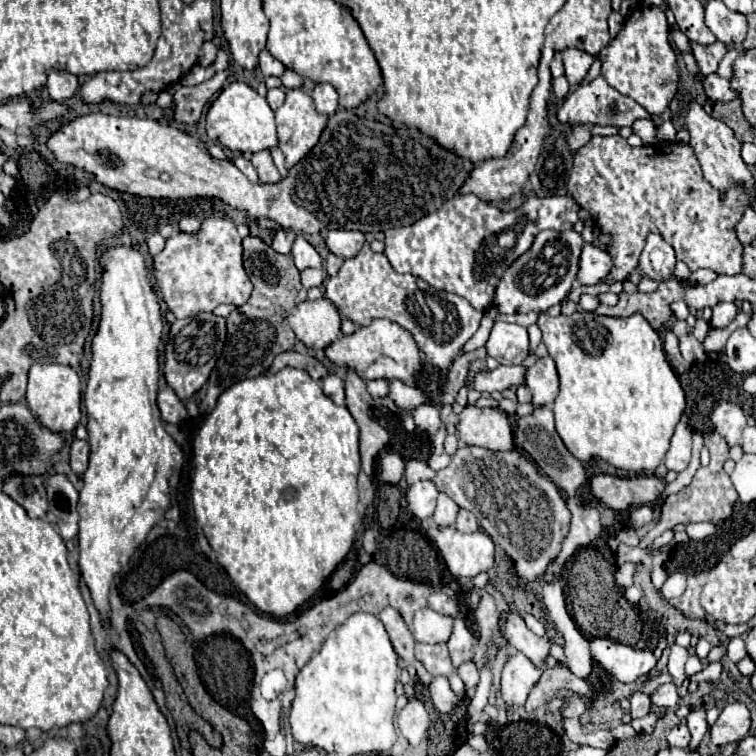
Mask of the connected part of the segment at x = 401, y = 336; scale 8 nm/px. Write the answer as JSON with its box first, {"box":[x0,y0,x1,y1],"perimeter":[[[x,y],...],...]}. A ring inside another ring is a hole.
{"box":[322,319,422,381],"perimeter":[[[374,319],[370,325],[360,327],[352,335],[344,335],[338,341],[334,341],[332,345],[324,347],[322,359],[326,359],[328,363],[332,363],[336,367],[352,369],[364,381],[368,381],[368,379],[388,379],[388,381],[402,379],[402,381],[406,381],[422,365],[420,349],[414,345],[414,339],[410,337],[410,333],[406,333],[406,329],[402,329],[400,325],[394,325],[392,321],[386,321],[386,319]]]}

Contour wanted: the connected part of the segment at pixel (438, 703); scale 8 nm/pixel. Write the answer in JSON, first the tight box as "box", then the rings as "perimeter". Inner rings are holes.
{"box":[428,677,458,713],"perimeter":[[[434,677],[434,681],[428,685],[428,691],[430,691],[434,707],[440,713],[448,713],[458,703],[458,699],[456,699],[454,691],[450,689],[446,677]]]}

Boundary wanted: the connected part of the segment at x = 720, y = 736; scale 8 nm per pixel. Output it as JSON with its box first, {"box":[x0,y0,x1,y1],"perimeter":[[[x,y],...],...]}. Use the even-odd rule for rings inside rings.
{"box":[710,701,750,745],"perimeter":[[[742,701],[728,703],[718,721],[710,729],[710,737],[714,745],[726,745],[742,741],[750,731],[750,711]]]}

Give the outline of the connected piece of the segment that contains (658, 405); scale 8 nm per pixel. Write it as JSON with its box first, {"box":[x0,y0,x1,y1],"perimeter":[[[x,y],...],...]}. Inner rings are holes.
{"box":[538,311,686,473],"perimeter":[[[576,311],[568,317],[550,317],[542,313],[538,317],[538,327],[542,331],[542,341],[548,349],[548,355],[554,359],[560,375],[560,393],[554,401],[554,417],[556,431],[568,451],[584,463],[600,457],[616,469],[654,473],[668,451],[674,427],[686,407],[684,389],[680,387],[678,377],[666,361],[658,333],[642,315],[616,319],[584,311]]]}

